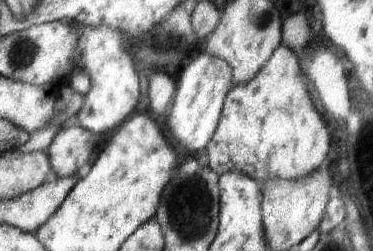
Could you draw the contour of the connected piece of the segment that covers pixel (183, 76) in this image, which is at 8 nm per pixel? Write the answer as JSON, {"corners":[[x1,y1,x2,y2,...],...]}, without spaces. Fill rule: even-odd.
{"corners":[[205,52,174,76,177,88,166,123,170,125,170,133,172,133,170,137,174,137,184,147,192,149,188,155,190,153,193,155,200,149,204,149,211,140,223,110,225,97,234,86,233,71,224,59]]}

